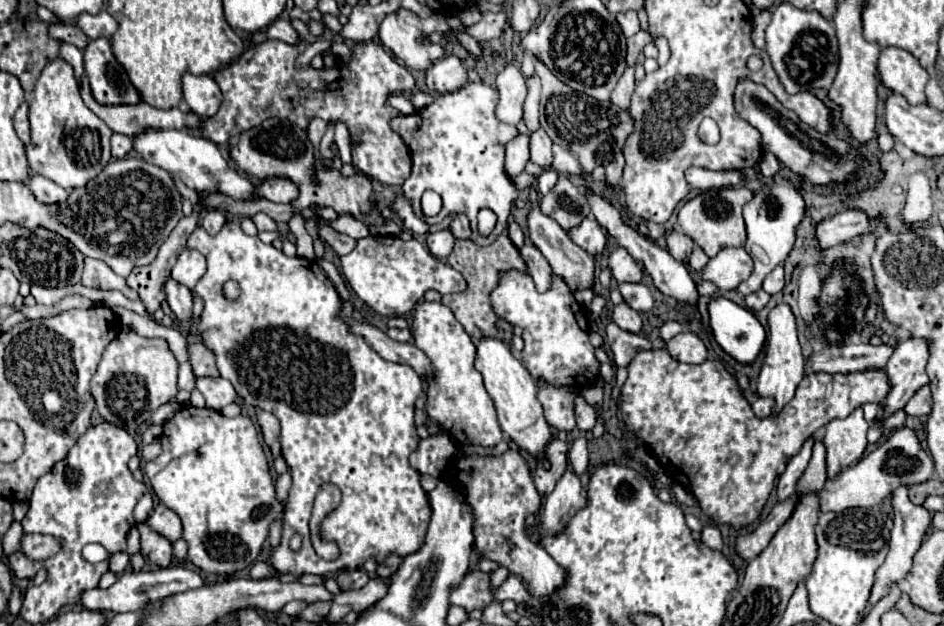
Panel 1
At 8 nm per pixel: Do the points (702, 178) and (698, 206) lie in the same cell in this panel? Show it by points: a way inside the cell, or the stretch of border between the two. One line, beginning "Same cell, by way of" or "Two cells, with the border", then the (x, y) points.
Two cells, with the border (702, 192), (715, 189), (722, 189), (725, 187), (736, 187), (743, 185)

